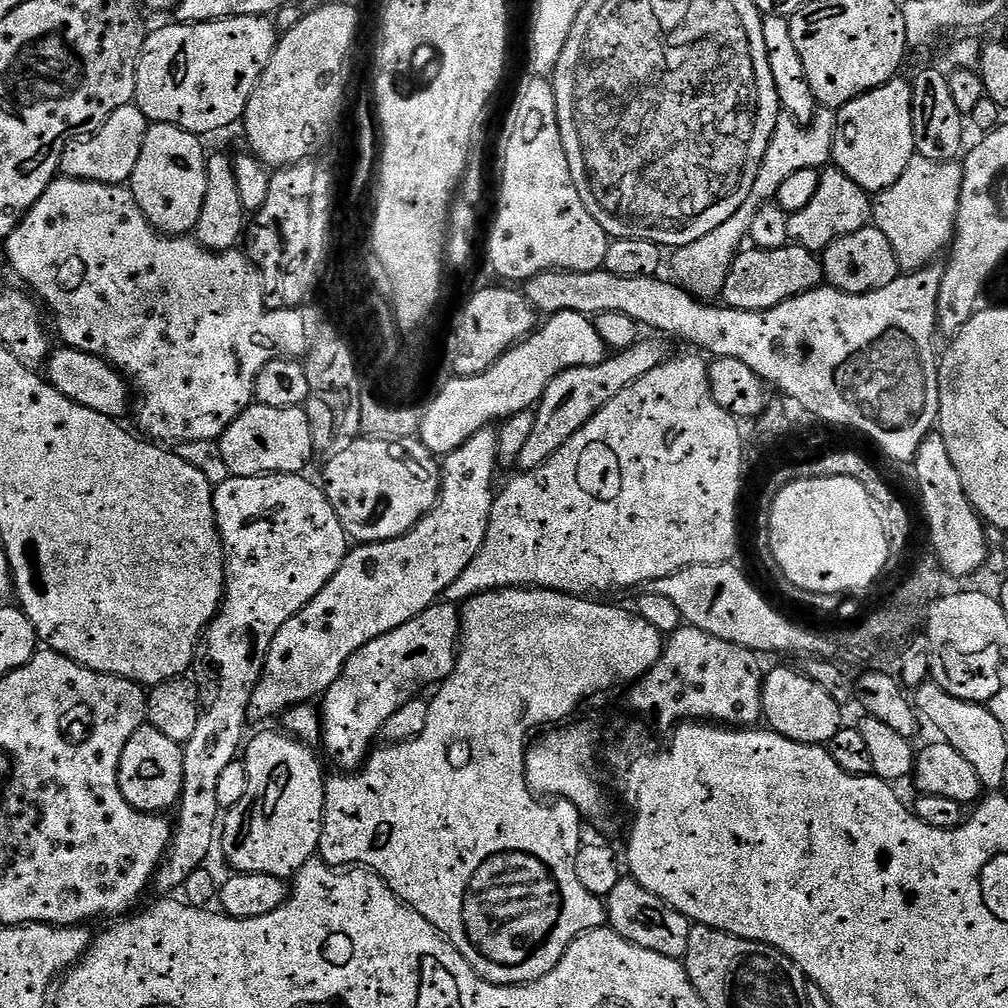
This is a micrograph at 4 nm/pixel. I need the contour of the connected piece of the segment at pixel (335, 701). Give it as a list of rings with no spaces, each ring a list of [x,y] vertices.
[[[437,602],[410,622],[374,638],[369,644],[363,644],[347,660],[340,671],[340,677],[323,694],[324,708],[319,709],[322,745],[328,750],[329,758],[340,767],[337,769],[348,774],[363,769],[364,761],[368,759],[377,743],[376,735],[378,738],[383,733],[387,720],[402,705],[415,701],[427,684],[442,682],[454,670],[459,639],[460,612],[457,605],[452,602]]]

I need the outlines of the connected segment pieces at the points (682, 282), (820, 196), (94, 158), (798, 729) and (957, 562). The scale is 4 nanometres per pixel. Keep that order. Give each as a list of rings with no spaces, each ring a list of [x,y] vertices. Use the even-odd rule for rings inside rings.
[[[781,115],[776,122],[776,133],[772,135],[766,146],[766,154],[762,158],[756,181],[746,202],[742,202],[742,206],[738,206],[738,210],[734,210],[734,214],[730,214],[730,218],[726,218],[722,226],[714,226],[710,234],[689,244],[683,244],[681,248],[671,253],[671,279],[675,283],[697,298],[719,297],[723,293],[728,270],[749,239],[750,222],[754,222],[754,214],[758,214],[761,203],[775,197],[783,180],[789,178],[790,174],[803,168],[819,169],[825,163],[824,156],[831,157],[834,128],[833,125],[830,126],[820,119],[813,119],[810,126],[801,126],[791,116]]]
[[[828,167],[820,172],[818,190],[814,198],[811,198],[802,210],[793,212],[788,217],[789,241],[793,245],[807,248],[813,254],[823,253],[824,249],[829,248],[840,236],[854,234],[869,227],[872,220],[873,197],[839,168]]]
[[[135,103],[114,110],[100,128],[99,135],[93,134],[71,141],[60,162],[60,172],[73,180],[96,180],[99,184],[127,185],[134,174],[134,166],[138,166],[138,154],[142,154],[149,127],[150,121]]]
[[[776,668],[765,675],[762,706],[764,707],[763,719],[766,724],[768,720],[767,727],[780,736],[790,738],[799,744],[827,745],[828,740],[834,738],[834,734],[842,726],[841,705],[836,704],[834,698],[830,698],[830,694],[826,694],[826,690],[822,690],[822,686],[818,686],[818,682],[814,682],[810,677],[804,675],[803,671],[797,669],[795,672],[792,668]]]
[[[933,434],[922,442],[914,461],[916,480],[920,483],[920,496],[924,499],[924,516],[928,519],[928,532],[932,535],[932,548],[938,559],[946,564],[952,576],[971,577],[988,562],[988,538],[986,524],[962,490],[962,478],[950,462],[950,450],[939,434]]]

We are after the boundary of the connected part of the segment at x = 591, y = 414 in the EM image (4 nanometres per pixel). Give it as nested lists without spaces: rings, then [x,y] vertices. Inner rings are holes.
[[[641,339],[624,352],[609,355],[598,366],[571,368],[559,372],[550,382],[550,386],[546,386],[544,397],[535,409],[534,430],[530,430],[530,439],[527,440],[526,446],[522,446],[519,467],[531,470],[548,463],[548,459],[571,436],[578,434],[578,430],[582,430],[586,422],[593,420],[617,394],[638,382],[638,378],[646,378],[646,374],[650,374],[650,370],[664,363],[665,359],[666,353],[658,341]]]

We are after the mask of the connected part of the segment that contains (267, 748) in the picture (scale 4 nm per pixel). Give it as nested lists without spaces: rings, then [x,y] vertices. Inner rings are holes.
[[[283,731],[260,732],[247,741],[242,752],[250,786],[246,798],[233,808],[227,809],[222,820],[222,844],[228,864],[236,872],[253,872],[271,876],[291,877],[299,872],[307,860],[317,855],[320,836],[324,832],[324,786],[325,773],[320,773],[320,764],[307,743],[301,742]]]

